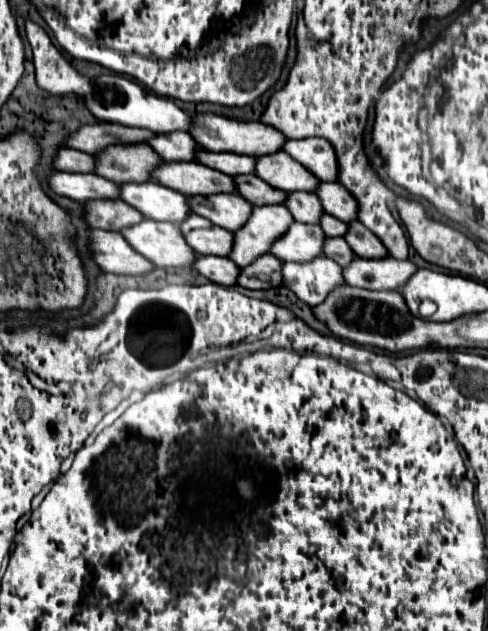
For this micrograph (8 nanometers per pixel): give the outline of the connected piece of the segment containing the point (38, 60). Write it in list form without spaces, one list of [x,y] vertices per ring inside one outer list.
[[[31,19],[27,21],[25,25],[25,31],[27,31],[27,39],[31,43],[31,49],[33,49],[33,63],[35,63],[35,73],[37,73],[37,85],[51,93],[51,95],[77,95],[77,97],[85,97],[91,93],[91,79],[81,75],[63,55],[61,51],[51,43],[47,31],[43,27],[39,27],[37,23],[33,23]]]

